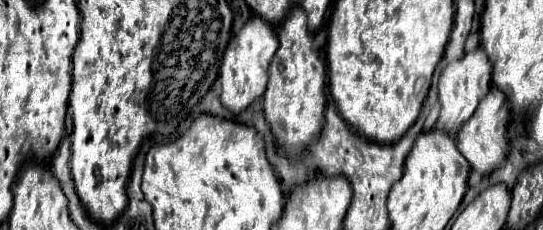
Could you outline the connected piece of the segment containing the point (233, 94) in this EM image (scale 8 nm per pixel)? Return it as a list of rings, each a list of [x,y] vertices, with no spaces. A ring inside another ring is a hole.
[[[254,16],[238,36],[234,36],[224,52],[222,68],[220,68],[220,82],[222,82],[222,106],[228,108],[234,114],[240,114],[246,110],[254,100],[258,100],[266,92],[268,84],[268,66],[278,50],[278,38],[270,24],[266,24],[262,18]]]

